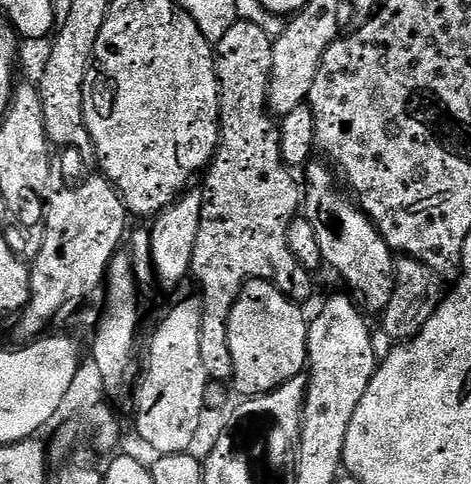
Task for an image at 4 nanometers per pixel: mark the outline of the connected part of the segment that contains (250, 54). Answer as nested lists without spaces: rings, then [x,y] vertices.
[[[238,19],[227,33],[223,34],[221,40],[215,43],[215,58],[217,61],[217,80],[219,81],[219,89],[221,90],[221,139],[217,142],[217,152],[213,154],[213,162],[209,164],[204,172],[203,180],[205,179],[205,187],[203,186],[203,194],[201,196],[201,204],[203,205],[203,213],[199,221],[199,237],[195,237],[195,253],[193,254],[193,265],[191,268],[192,278],[197,278],[197,283],[201,286],[201,295],[199,294],[199,302],[201,305],[201,328],[199,329],[199,357],[203,357],[203,369],[207,369],[210,380],[225,379],[232,380],[233,377],[233,362],[231,361],[231,345],[227,341],[227,321],[229,320],[229,310],[238,297],[241,295],[241,290],[250,279],[262,279],[268,283],[273,283],[283,294],[292,299],[294,303],[304,304],[305,299],[309,299],[313,295],[313,279],[314,276],[307,269],[303,269],[303,265],[299,265],[299,261],[295,261],[295,253],[291,253],[289,242],[287,241],[287,233],[291,229],[291,221],[298,218],[299,208],[303,203],[303,191],[293,180],[294,172],[285,166],[281,150],[279,149],[279,135],[281,128],[278,120],[274,118],[269,110],[269,74],[271,73],[271,53],[273,52],[274,36],[268,35],[260,28],[259,25],[248,23],[247,20]]]

